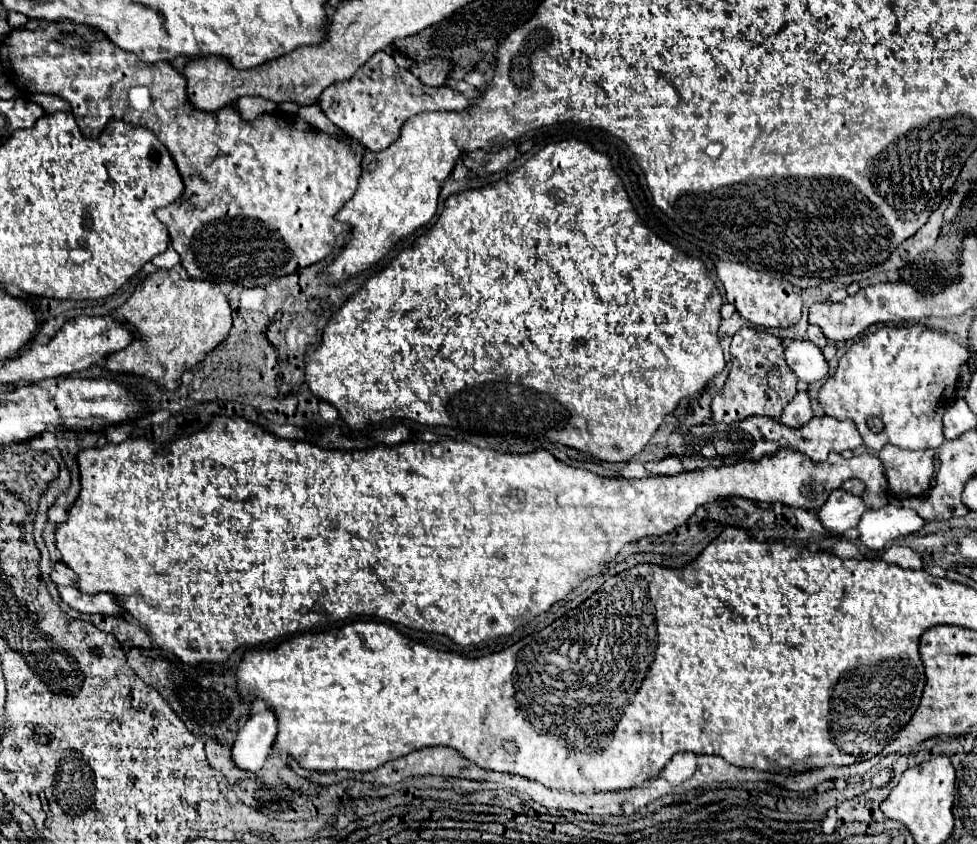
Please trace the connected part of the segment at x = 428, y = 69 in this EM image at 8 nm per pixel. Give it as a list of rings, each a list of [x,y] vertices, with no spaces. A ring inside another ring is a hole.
[[[432,57],[424,63],[418,63],[412,67],[412,73],[426,85],[430,87],[442,87],[448,79],[448,73],[452,71],[454,63],[450,59],[442,59],[442,57]]]

